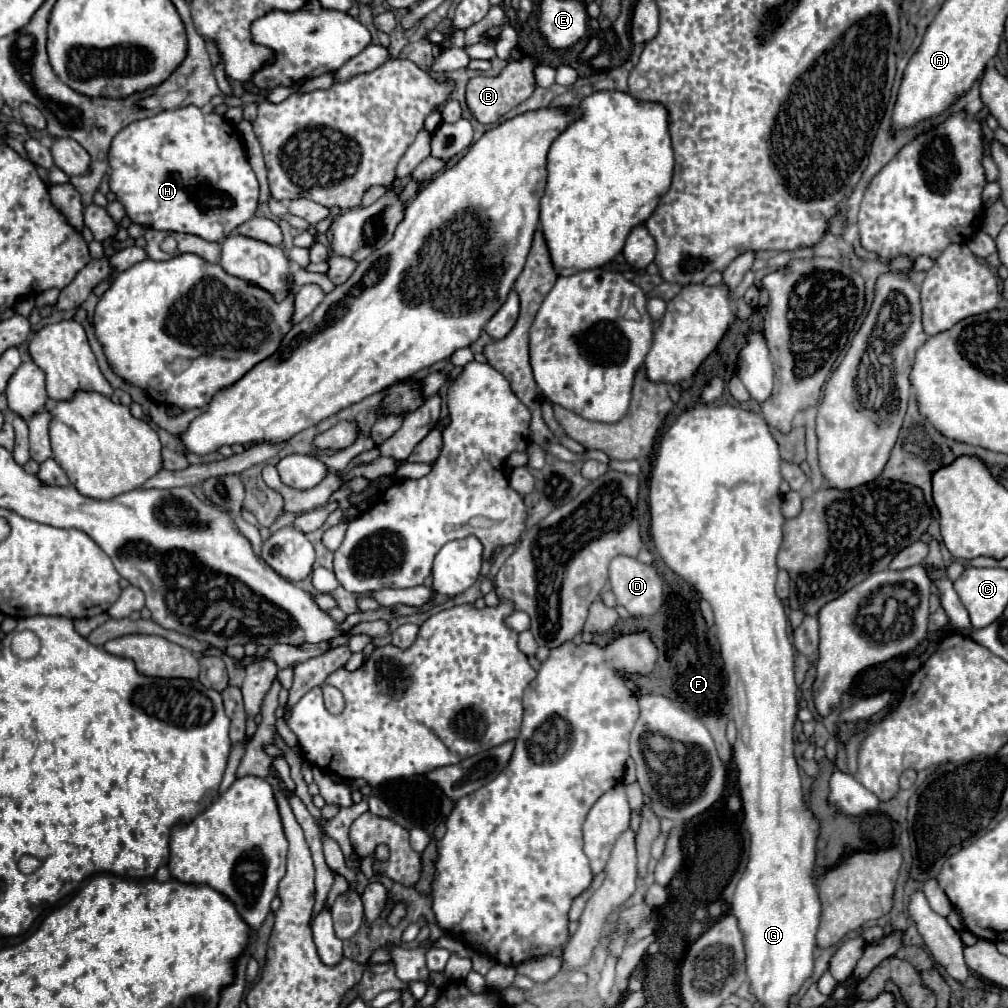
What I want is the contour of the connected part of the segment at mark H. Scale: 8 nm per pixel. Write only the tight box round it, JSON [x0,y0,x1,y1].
[110,106,258,242]

